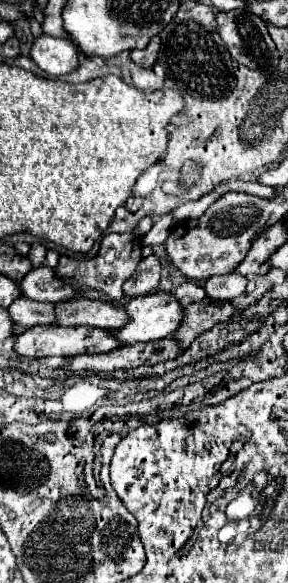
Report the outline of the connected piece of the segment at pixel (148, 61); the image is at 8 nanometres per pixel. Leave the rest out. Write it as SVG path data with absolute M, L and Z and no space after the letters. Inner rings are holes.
M154 37L146 49L140 49L140 51L136 49L136 51L132 51L132 53L130 53L130 59L132 59L136 65L148 69L148 67L152 67L152 65L156 63L158 49L160 49L160 37Z

